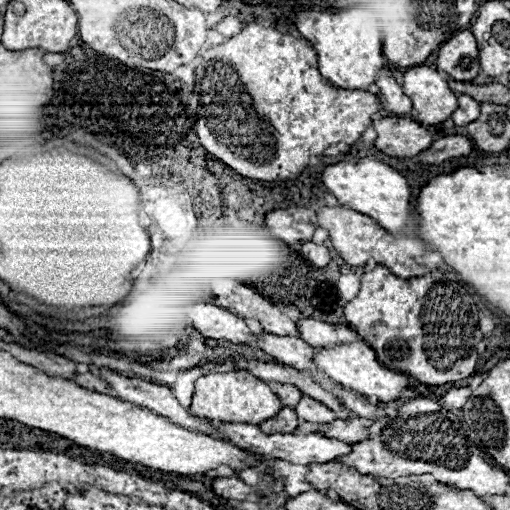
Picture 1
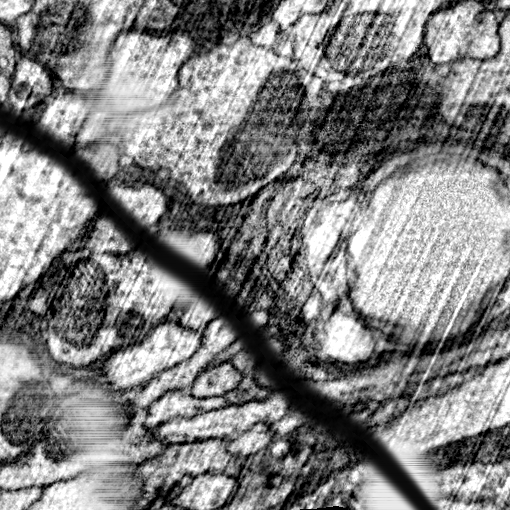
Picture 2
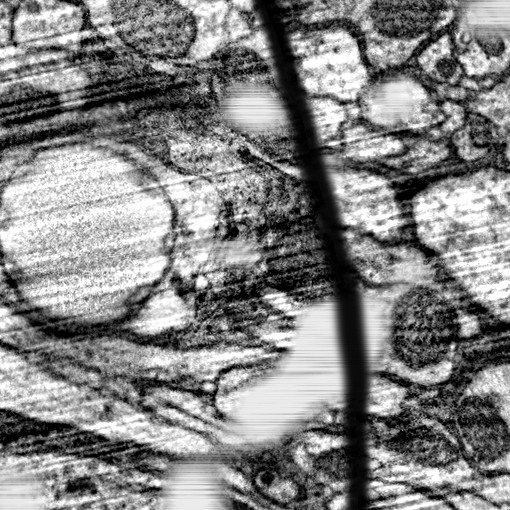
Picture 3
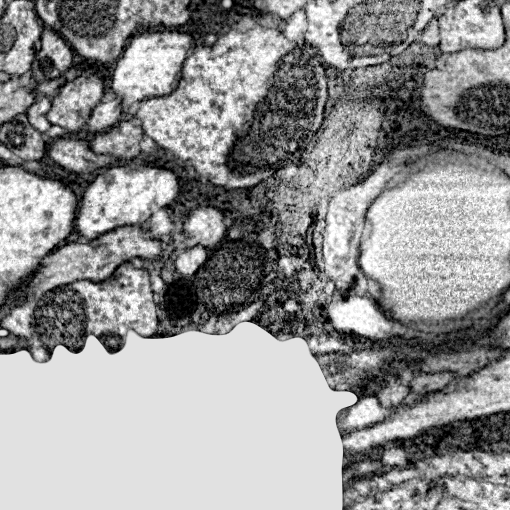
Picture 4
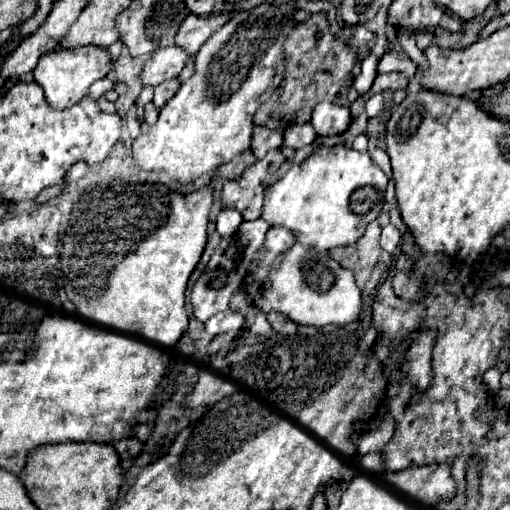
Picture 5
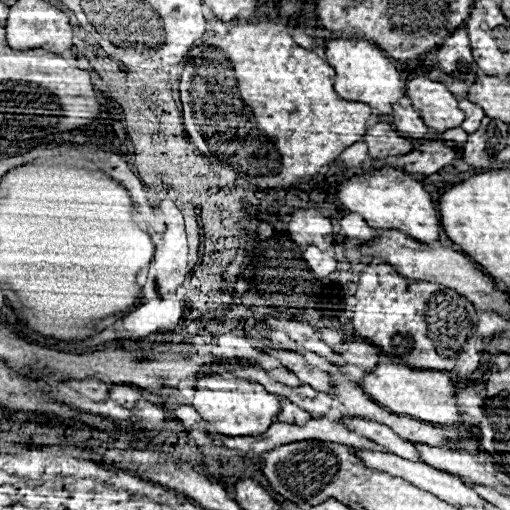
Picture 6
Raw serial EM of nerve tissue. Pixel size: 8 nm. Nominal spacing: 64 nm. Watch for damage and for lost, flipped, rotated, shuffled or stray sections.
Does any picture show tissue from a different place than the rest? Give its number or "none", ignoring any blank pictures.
5

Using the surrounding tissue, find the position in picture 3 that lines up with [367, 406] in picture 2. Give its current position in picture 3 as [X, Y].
[135, 378]

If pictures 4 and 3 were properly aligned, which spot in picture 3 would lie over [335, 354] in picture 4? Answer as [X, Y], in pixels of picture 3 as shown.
[190, 351]

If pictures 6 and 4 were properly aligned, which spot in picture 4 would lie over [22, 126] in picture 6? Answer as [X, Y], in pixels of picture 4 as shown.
[487, 126]

